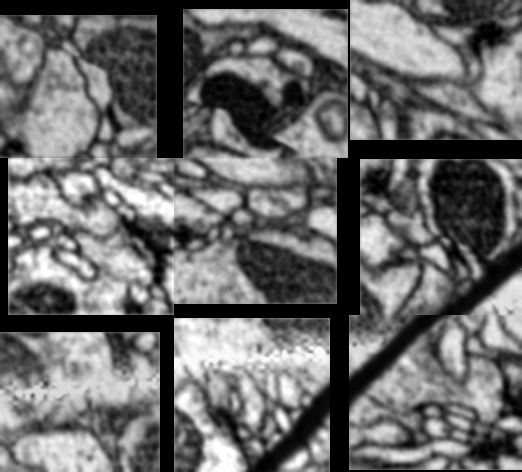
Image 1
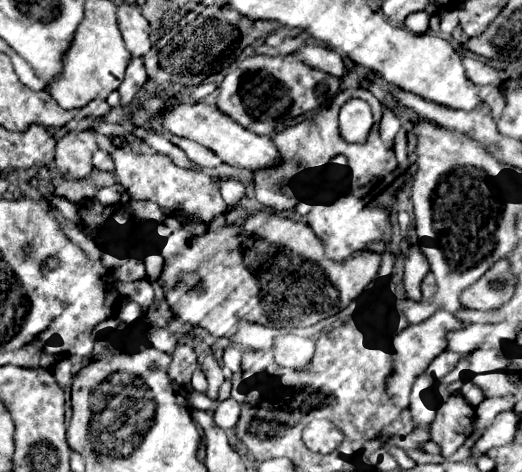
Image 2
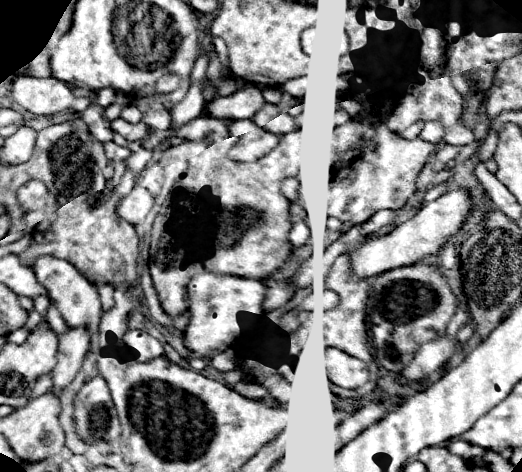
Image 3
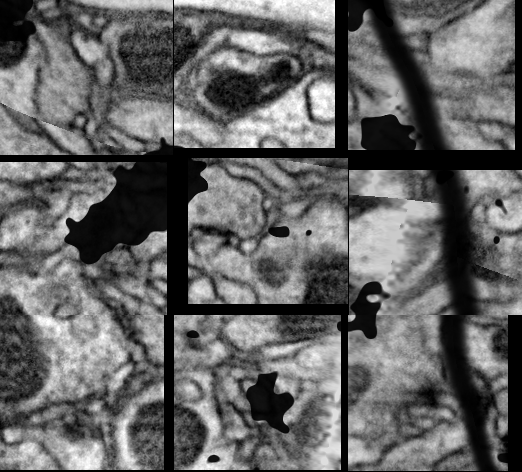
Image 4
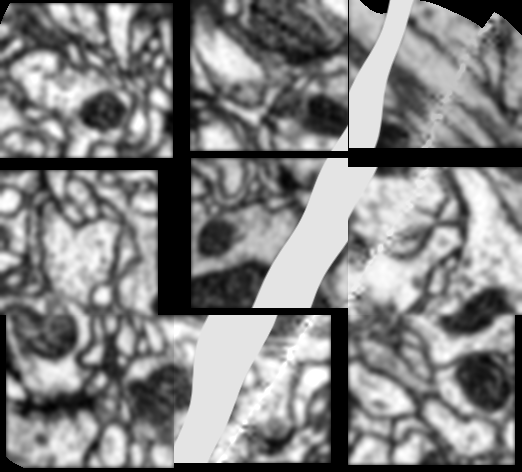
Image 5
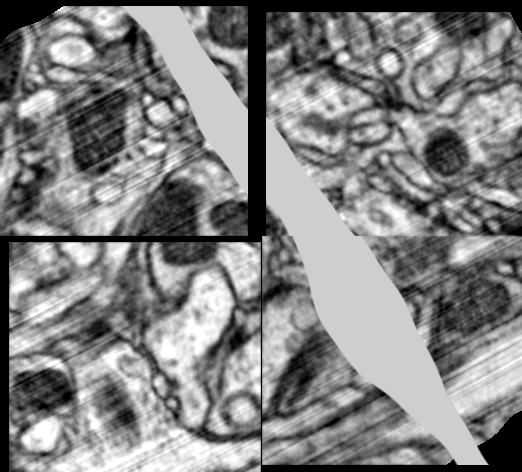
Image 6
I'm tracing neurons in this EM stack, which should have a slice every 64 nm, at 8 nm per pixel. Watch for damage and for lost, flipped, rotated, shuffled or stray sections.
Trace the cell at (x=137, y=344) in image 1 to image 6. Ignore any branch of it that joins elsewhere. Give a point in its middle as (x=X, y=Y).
(x=369, y=116)

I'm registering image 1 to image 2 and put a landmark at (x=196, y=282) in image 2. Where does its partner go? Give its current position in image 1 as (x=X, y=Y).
(x=202, y=296)

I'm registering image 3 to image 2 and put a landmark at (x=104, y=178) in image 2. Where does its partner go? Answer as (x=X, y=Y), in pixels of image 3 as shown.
(x=418, y=121)

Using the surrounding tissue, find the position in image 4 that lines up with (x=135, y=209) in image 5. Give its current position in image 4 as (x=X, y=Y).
(x=205, y=255)

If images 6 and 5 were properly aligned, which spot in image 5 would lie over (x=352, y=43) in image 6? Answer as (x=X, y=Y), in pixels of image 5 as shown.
(x=1, y=242)

